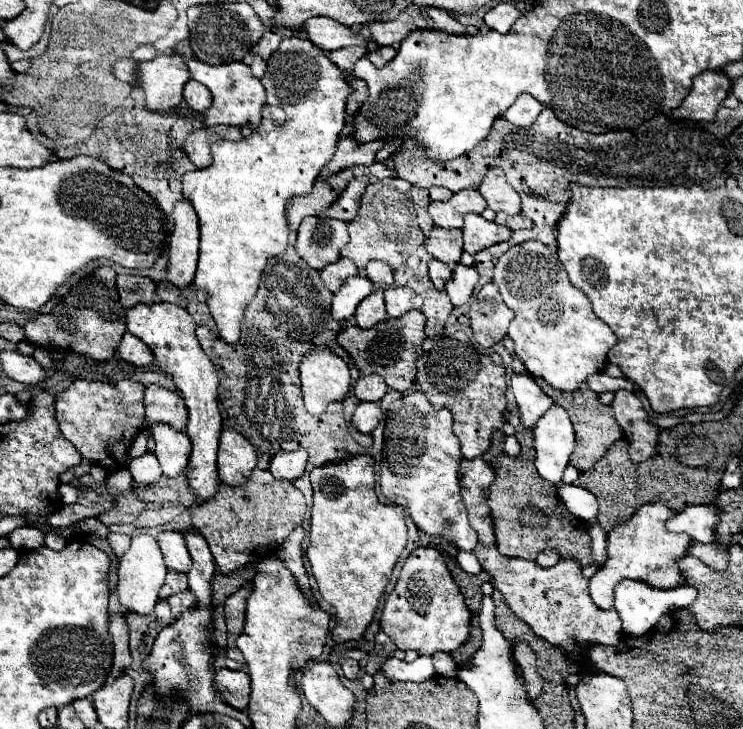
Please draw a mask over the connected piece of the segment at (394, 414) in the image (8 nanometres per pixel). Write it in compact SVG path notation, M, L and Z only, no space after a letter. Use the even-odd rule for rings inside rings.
M410 392L390 404L384 426L384 460L380 490L386 498L404 498L416 528L428 536L448 540L460 550L472 552L478 534L470 528L466 504L460 496L458 468L462 462L460 440L452 432L452 414L434 410L424 392Z

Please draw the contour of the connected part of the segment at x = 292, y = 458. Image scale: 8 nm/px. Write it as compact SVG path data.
M280 450L270 460L270 472L274 478L280 478L280 480L282 478L284 480L296 480L298 476L304 474L306 458L308 458L308 454L304 450L296 450L296 452Z

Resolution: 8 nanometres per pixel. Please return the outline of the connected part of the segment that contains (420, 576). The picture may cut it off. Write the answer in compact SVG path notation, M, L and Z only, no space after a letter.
M416 548L406 558L404 568L402 568L402 574L400 574L394 590L390 592L390 596L388 596L386 604L384 604L380 626L394 640L394 644L400 650L404 650L404 652L406 650L416 650L420 654L432 656L438 650L452 652L458 646L462 646L466 642L466 638L468 638L468 632L470 632L470 620L472 620L472 614L466 608L464 596L460 594L456 582L452 580L442 554L438 550L434 550L434 548Z

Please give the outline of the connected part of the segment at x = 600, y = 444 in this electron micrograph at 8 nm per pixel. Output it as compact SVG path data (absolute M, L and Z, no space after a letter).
M536 378L536 384L554 400L554 404L562 406L568 412L568 416L570 416L570 420L574 424L574 434L576 434L576 448L574 448L574 452L570 456L570 464L576 466L580 472L588 472L606 454L608 446L612 446L616 440L622 438L622 428L614 418L612 406L598 402L600 394L592 392L588 388L588 384L582 384L576 392L556 392L554 388L550 388L540 378Z

